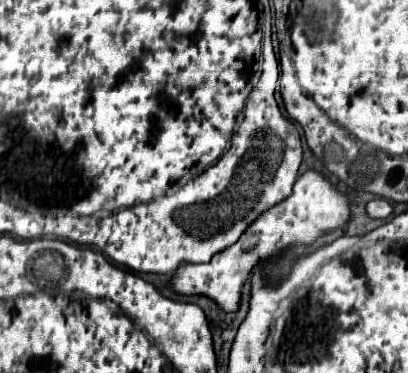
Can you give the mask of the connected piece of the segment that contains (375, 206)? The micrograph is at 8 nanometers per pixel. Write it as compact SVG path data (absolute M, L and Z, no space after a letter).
M372 199L366 203L366 213L374 219L386 219L392 213L392 207L386 199Z

